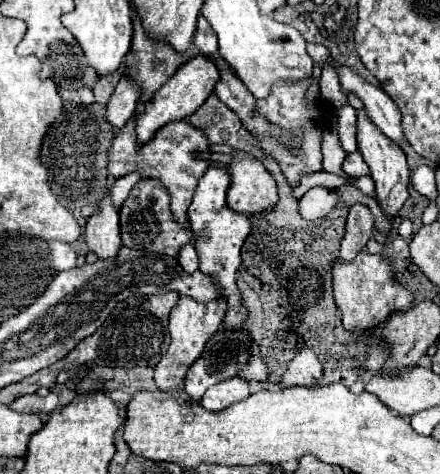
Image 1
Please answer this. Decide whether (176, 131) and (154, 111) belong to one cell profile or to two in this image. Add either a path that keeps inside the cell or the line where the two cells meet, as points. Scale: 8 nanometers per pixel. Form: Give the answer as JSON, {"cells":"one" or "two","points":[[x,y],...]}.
{"cells":"two","points":[[136,115],[135,128],[140,145],[146,144],[151,140],[165,124],[188,119]]}

